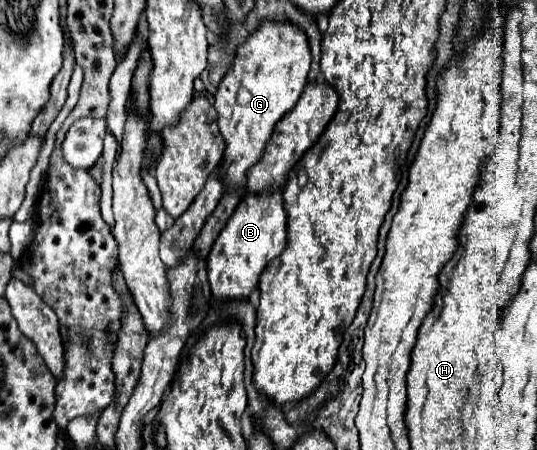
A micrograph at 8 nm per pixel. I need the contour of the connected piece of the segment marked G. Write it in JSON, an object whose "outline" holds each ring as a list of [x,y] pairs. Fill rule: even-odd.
{"outline":[[[263,20],[247,40],[237,46],[233,64],[215,94],[219,130],[227,142],[225,154],[231,158],[231,166],[227,166],[227,186],[231,186],[231,182],[247,184],[247,166],[253,166],[259,154],[263,154],[263,146],[275,122],[297,104],[307,84],[309,68],[309,38],[305,30],[293,22]]]}

